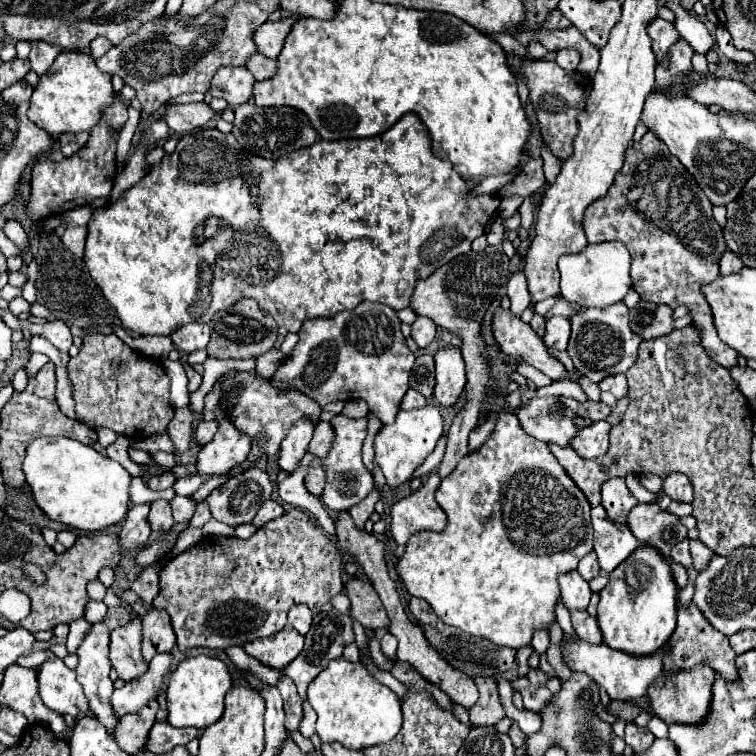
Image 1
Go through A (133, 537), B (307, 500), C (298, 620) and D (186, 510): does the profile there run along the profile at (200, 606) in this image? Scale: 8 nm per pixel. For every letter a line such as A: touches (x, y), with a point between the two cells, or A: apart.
A: apart
B: touches (314, 519)
C: touches (296, 604)
D: apart

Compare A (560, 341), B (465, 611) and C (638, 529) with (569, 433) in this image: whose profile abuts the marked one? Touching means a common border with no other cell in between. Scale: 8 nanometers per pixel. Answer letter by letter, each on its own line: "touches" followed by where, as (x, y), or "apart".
A: apart
B: touches (527, 432)
C: apart

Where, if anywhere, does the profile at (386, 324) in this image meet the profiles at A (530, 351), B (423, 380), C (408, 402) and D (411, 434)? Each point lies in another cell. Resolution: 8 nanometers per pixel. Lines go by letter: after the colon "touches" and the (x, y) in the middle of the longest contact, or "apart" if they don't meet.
A: apart
B: touches (410, 370)
C: touches (402, 398)
D: touches (394, 420)

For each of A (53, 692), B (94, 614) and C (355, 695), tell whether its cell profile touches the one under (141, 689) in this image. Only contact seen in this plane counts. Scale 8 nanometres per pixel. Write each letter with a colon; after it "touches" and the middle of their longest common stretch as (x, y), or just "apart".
A: apart
B: apart
C: apart

